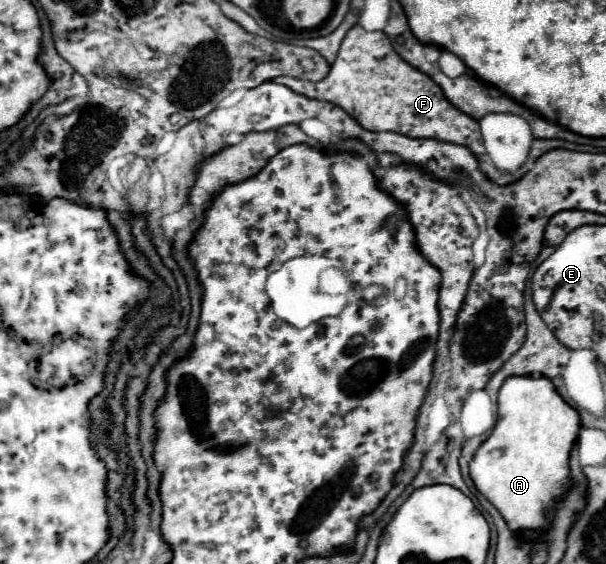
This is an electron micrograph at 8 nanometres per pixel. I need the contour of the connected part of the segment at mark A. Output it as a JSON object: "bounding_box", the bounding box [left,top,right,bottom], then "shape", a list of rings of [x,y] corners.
{"bounding_box":[470,377,580,533],"shape":[[[508,377],[498,393],[498,421],[490,437],[476,449],[470,461],[470,477],[476,489],[500,511],[514,533],[548,533],[554,521],[554,507],[572,487],[570,451],[580,431],[580,415],[572,409],[546,377]]]}

